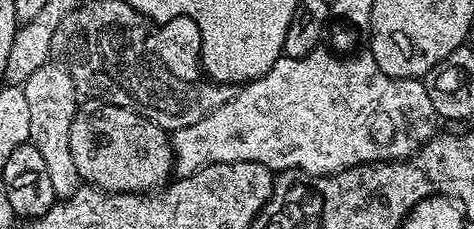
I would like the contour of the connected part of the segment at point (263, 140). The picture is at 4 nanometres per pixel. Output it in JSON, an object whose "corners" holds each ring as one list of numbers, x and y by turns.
{"corners":[[317,49,306,57,290,59,281,57,278,62,270,68,260,79,253,79,251,83,241,86,232,96,231,103,223,103,210,117,198,121,198,125,190,125,186,129,175,132,171,136,172,153,174,156,174,171,177,176,192,175,196,171,201,171,203,167,209,167,215,163,229,163,230,161,254,161,266,165,274,173,280,171,305,171,305,176,313,175,336,175,339,171,349,171,352,167,362,167,365,165,375,165,377,163,390,163,393,161,408,161,419,152,420,148,437,134,438,116,434,105,430,105,428,88,420,79,395,79,382,69,374,61,371,53,368,53,368,67,358,67,358,53,352,53,347,59,339,59,332,51]]}

